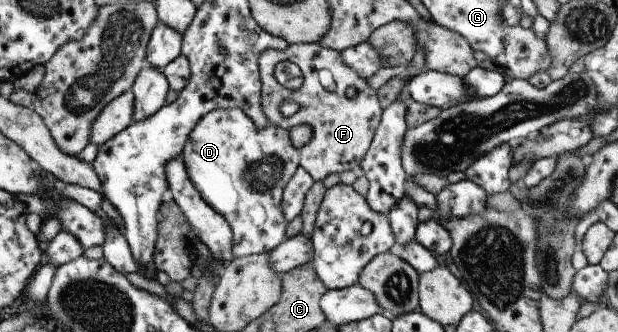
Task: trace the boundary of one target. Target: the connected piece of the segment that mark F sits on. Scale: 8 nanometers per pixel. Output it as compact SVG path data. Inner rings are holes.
M319 42L310 44L288 44L284 50L269 48L262 51L258 57L258 66L262 83L262 106L264 114L270 123L284 130L290 130L299 124L311 126L312 137L309 142L300 149L299 165L304 167L312 175L314 181L323 181L327 175L341 173L341 171L349 171L349 169L358 171L360 169L360 163L363 161L373 141L376 127L380 124L383 109L380 107L377 92L367 84L365 78L362 78L352 67L346 66L345 63L342 62L341 52L323 47ZM280 61L291 61L298 64L304 77L302 87L299 87L297 90L290 90L275 80L273 71L275 65ZM321 69L331 71L333 81L335 81L335 91L327 91L321 84L319 80L319 71L321 71ZM348 87L356 87L358 95L355 99L347 99L345 96L345 90ZM283 101L295 101L295 103L299 103L301 107L293 116L285 117L279 110L281 109L281 103L283 103Z

